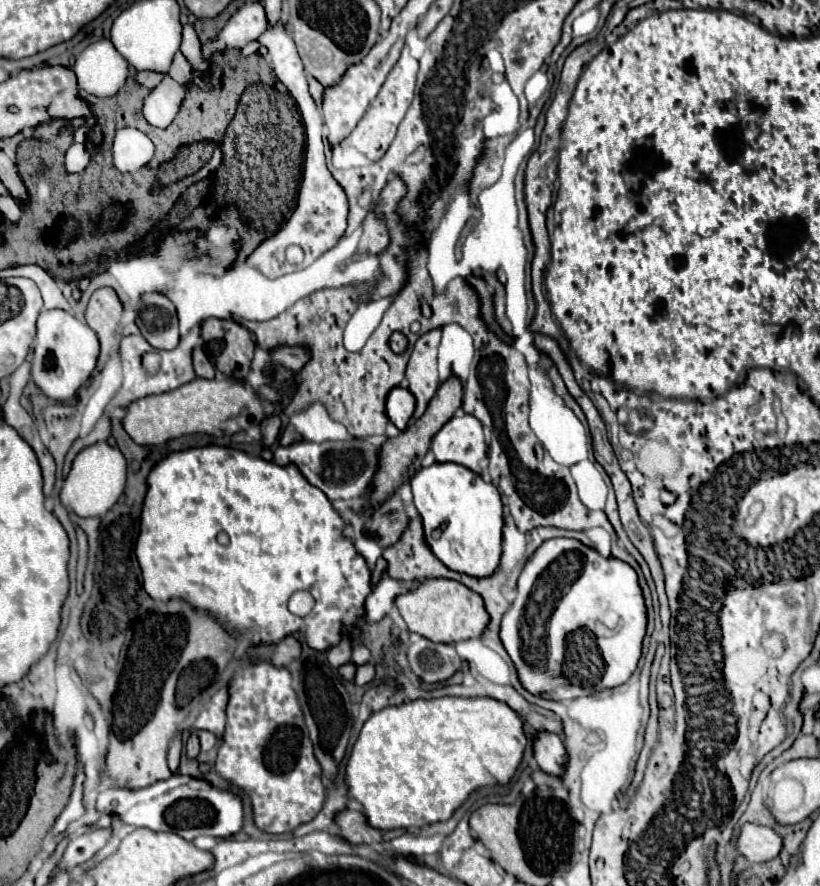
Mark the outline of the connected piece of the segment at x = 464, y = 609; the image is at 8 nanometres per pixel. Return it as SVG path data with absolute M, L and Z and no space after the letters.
M422 579L408 593L398 595L394 603L406 621L408 631L418 633L434 643L454 643L480 637L488 623L482 597L452 579Z

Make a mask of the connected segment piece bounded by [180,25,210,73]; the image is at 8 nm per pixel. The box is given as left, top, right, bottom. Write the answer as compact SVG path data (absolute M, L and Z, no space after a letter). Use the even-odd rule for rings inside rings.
M184 25L184 37L182 37L180 51L186 55L186 59L194 65L196 71L206 73L206 71L210 69L210 63L202 59L202 53L200 53L200 39L196 37L192 25Z

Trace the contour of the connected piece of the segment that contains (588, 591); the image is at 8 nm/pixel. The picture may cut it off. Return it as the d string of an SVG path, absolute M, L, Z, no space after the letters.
M548 539L538 547L518 579L516 599L500 625L500 641L516 667L522 687L552 701L578 699L626 683L638 665L644 633L646 607L636 571L620 559L600 557L576 539Z

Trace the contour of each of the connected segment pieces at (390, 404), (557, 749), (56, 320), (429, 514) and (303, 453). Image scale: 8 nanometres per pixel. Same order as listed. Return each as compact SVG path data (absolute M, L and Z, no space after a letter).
M394 387L390 393L388 393L388 399L386 399L386 415L388 419L400 429L404 431L406 425L408 425L408 419L412 417L414 413L414 395L408 391L408 389L402 389L402 387Z
M536 731L532 751L534 751L534 759L538 761L542 771L556 775L556 777L562 775L564 763L566 763L566 751L564 751L562 739L556 733Z
M62 309L42 311L36 325L38 331L34 343L32 379L46 397L52 397L56 401L68 401L74 397L76 389L90 377L90 373L96 367L100 353L98 337L84 321L76 319L74 315Z
M434 463L430 467L424 467L412 477L410 485L414 493L414 505L422 517L424 541L430 547L430 551L452 571L472 575L478 579L490 577L492 571L496 571L496 567L500 565L500 555L502 555L504 515L502 515L502 501L500 501L502 495L498 487L486 483L478 473L458 463Z
M360 439L326 441L326 443L302 441L290 447L278 447L274 451L274 463L276 465L288 465L288 463L296 465L298 471L306 477L306 481L318 487L330 501L354 499L370 491L370 481L378 467L378 449Z

